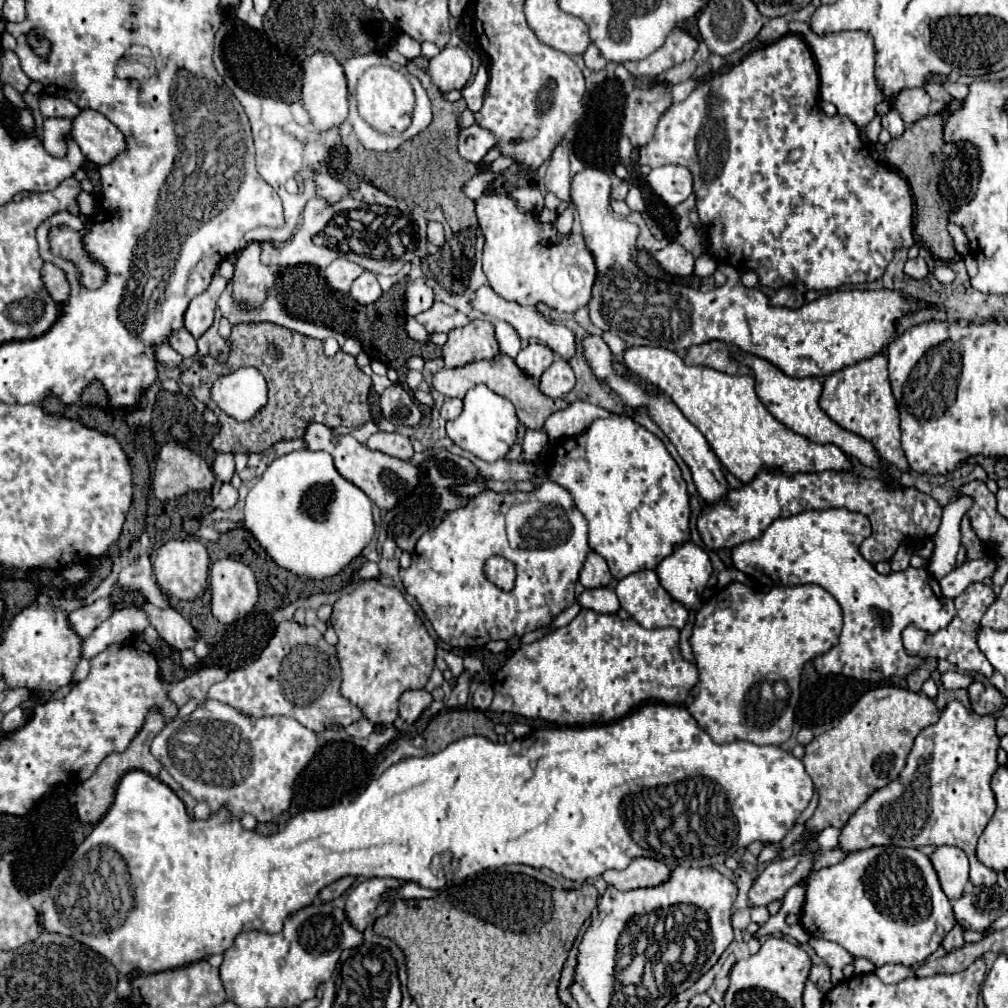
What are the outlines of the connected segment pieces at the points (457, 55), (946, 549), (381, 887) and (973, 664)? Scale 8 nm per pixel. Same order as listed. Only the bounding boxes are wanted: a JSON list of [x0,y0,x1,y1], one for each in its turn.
[[426,47,472,93],[928,495,972,581],[346,877,402,931],[902,583,996,677]]

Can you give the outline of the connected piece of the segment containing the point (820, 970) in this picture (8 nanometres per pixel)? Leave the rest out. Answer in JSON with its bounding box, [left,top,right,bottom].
[810,965,832,993]

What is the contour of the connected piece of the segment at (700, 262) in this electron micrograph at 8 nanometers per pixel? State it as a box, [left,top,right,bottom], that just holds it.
[694,255,716,277]

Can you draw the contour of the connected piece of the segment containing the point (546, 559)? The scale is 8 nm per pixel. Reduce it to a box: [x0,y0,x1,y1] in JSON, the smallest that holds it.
[400,481,588,647]

